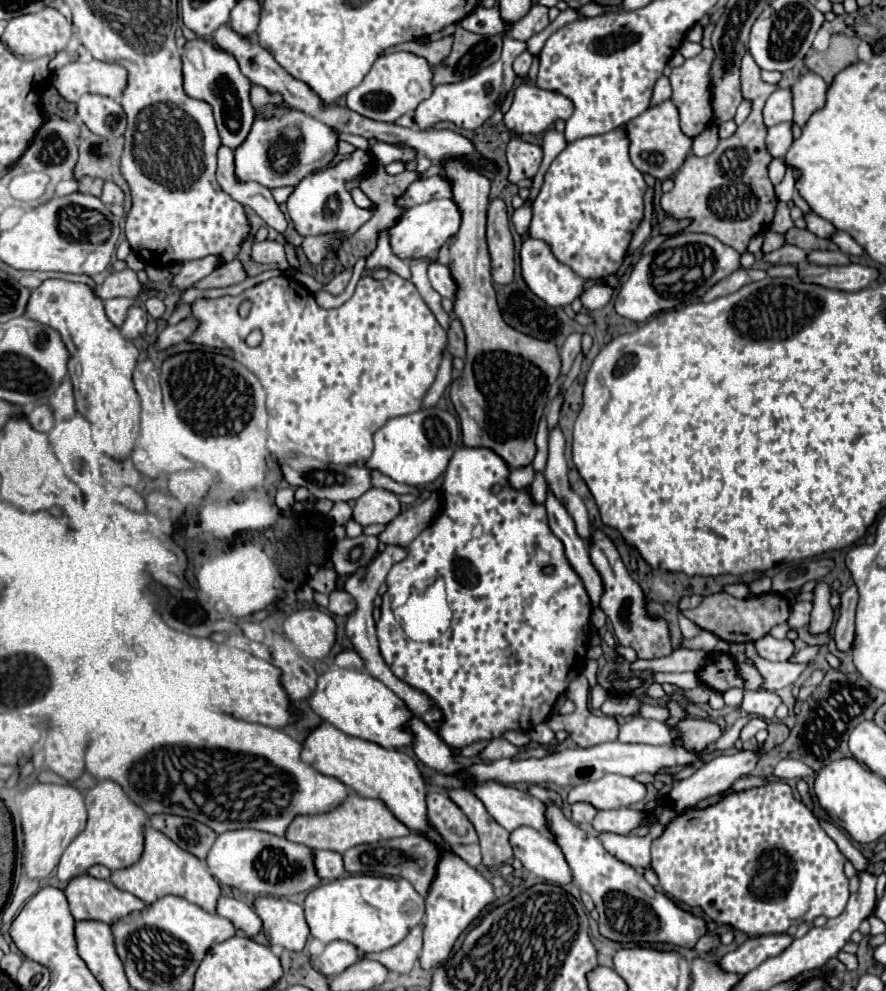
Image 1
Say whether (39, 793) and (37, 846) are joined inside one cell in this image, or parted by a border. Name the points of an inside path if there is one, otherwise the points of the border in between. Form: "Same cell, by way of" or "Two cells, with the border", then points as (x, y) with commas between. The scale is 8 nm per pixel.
Same cell, by way of (43, 827)

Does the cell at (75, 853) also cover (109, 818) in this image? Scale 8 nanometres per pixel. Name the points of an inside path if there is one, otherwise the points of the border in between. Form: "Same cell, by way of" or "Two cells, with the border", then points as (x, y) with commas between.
Same cell, by way of (74, 852), (78, 844), (94, 842), (97, 832)

